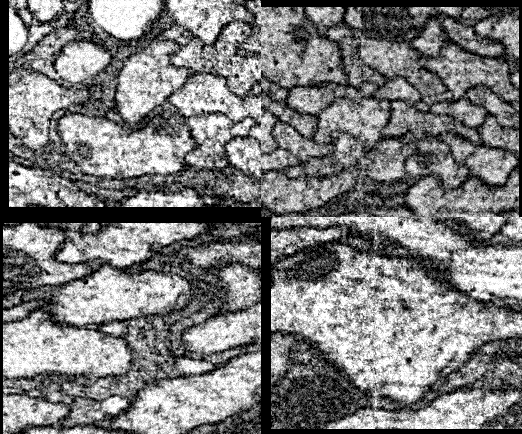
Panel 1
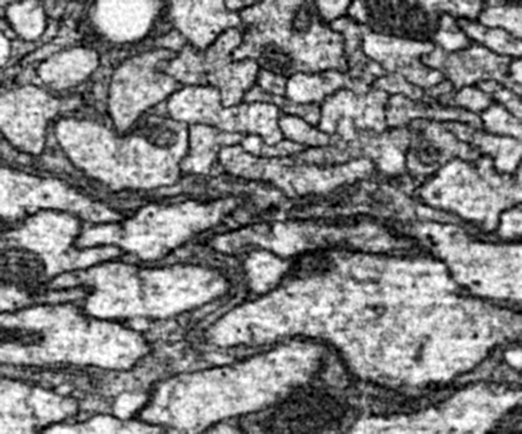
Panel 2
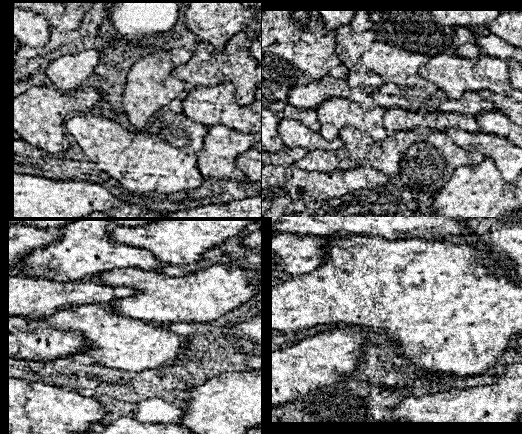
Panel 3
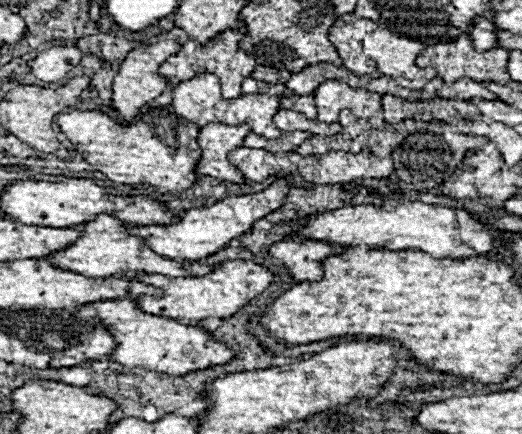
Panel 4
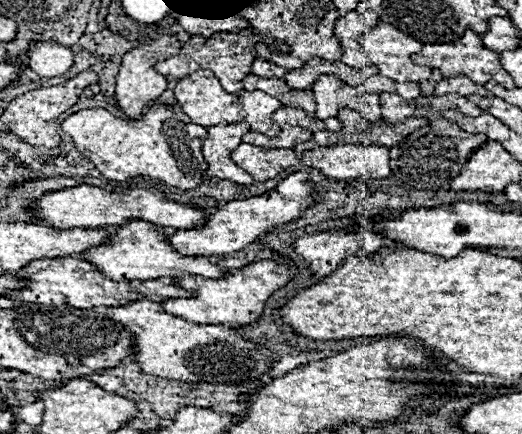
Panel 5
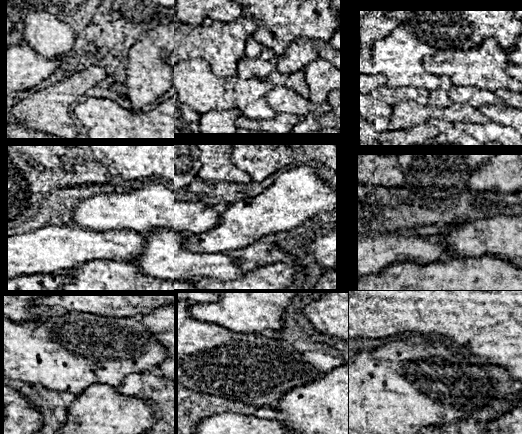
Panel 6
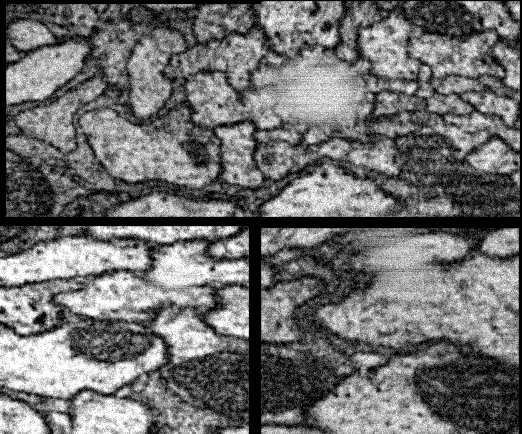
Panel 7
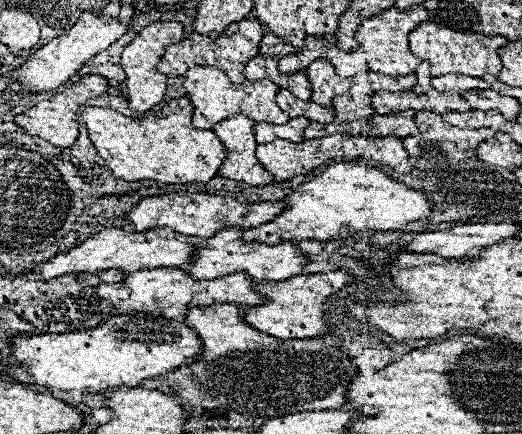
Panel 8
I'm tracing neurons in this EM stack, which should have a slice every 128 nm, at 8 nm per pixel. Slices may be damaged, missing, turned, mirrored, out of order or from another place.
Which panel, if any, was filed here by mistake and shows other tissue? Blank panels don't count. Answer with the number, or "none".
none

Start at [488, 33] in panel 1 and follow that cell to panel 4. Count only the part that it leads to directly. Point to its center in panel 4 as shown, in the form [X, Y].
[517, 14]

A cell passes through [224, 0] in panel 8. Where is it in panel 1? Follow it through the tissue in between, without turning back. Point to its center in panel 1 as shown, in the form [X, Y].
[205, 6]

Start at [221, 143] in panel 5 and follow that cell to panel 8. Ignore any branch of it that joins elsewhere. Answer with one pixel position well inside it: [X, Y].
[237, 133]

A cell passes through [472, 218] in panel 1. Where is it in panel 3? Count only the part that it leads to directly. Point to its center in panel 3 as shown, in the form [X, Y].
[478, 195]

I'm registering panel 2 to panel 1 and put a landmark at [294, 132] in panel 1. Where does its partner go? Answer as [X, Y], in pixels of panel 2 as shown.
[298, 125]

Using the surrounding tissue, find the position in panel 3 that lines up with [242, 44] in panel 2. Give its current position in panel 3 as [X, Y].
[255, 47]

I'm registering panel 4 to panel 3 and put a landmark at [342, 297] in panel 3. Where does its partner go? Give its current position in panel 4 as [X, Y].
[331, 310]

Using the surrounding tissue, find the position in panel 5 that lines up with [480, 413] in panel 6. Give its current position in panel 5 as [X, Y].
[479, 412]

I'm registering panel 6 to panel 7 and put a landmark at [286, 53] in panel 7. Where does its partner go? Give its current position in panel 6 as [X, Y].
[280, 40]

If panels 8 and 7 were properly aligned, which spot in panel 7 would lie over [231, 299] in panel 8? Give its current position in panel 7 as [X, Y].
[219, 308]

